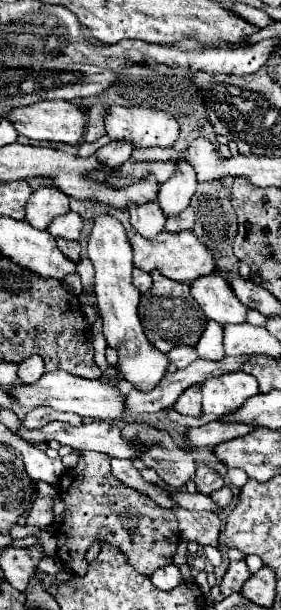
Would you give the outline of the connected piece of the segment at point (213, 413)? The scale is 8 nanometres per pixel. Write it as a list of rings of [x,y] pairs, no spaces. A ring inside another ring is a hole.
[[[244,371],[224,373],[202,385],[202,423],[218,421],[228,413],[240,409],[250,397],[258,393],[258,383]]]

